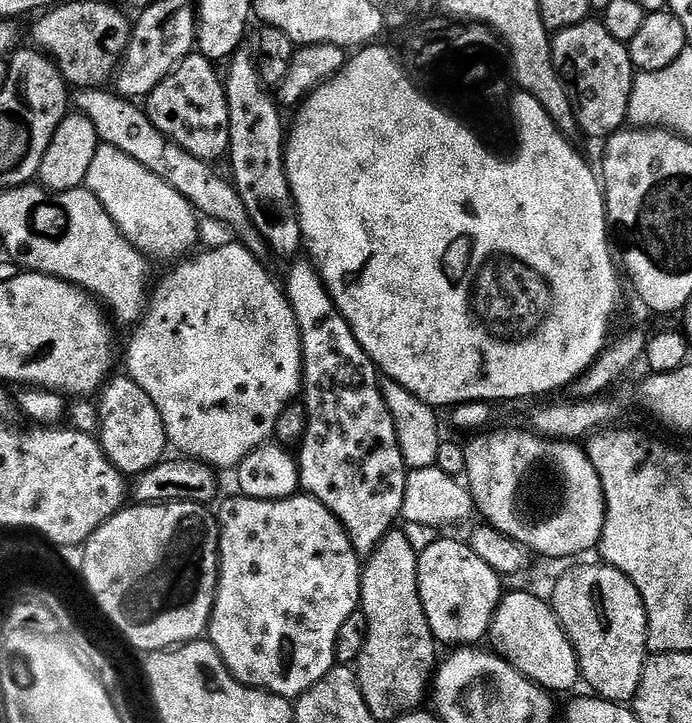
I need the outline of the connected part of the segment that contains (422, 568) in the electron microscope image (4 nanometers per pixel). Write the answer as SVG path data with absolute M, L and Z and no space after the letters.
M436 540L419 557L418 590L436 641L452 644L448 646L472 646L483 641L480 639L489 635L502 599L502 577L465 541Z

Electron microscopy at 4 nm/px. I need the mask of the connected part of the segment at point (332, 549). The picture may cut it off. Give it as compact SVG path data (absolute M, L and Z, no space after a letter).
M236 494L218 511L220 526L220 578L216 585L216 605L212 608L212 621L208 624L207 639L212 641L218 654L226 662L226 666L236 679L241 680L249 688L258 688L265 692L273 692L289 698L299 697L314 682L322 679L336 664L336 643L338 630L342 630L342 622L350 618L360 608L360 578L362 560L352 545L347 529L342 521L334 515L321 500L309 494L287 496L285 500L256 500L253 496Z

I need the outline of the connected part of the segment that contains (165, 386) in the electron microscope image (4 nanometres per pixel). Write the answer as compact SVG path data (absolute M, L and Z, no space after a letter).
M233 242L233 244L224 244L221 248L212 248L209 252L204 252L201 256L196 256L193 258L189 264L184 264L164 285L160 288L160 293L155 293L154 301L151 303L150 311L147 313L147 316L144 318L143 322L135 329L136 333L132 336L132 341L128 344L128 353L125 354L124 360L128 363L128 368L126 368L126 375L128 375L137 386L142 390L146 390L146 394L150 398L150 402L154 402L154 406L158 406L158 414L162 414L162 422L164 423L164 430L168 433L168 438L171 444L171 447L174 449L181 448L181 453L187 454L189 457L204 461L205 463L215 466L217 469L223 470L223 468L232 468L235 469L237 466L242 463L250 453L252 453L255 448L259 448L261 444L271 441L273 439L272 431L276 428L276 423L280 420L280 415L284 412L284 407L291 402L292 399L297 399L298 393L302 388L302 377L304 374L304 349L300 347L300 328L296 324L296 315L292 313L292 306L288 302L287 295L282 291L281 285L280 288L276 285L276 280L267 272L265 261L259 260L254 254L250 254L250 250L244 247L243 244L239 242Z

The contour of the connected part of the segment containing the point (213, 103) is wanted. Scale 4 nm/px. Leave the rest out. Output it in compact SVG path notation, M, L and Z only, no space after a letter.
M191 54L183 61L155 89L146 97L146 111L154 126L162 130L182 150L194 154L199 160L216 162L219 156L227 157L232 143L232 129L230 110L228 109L228 90L225 81L215 63L199 54Z

